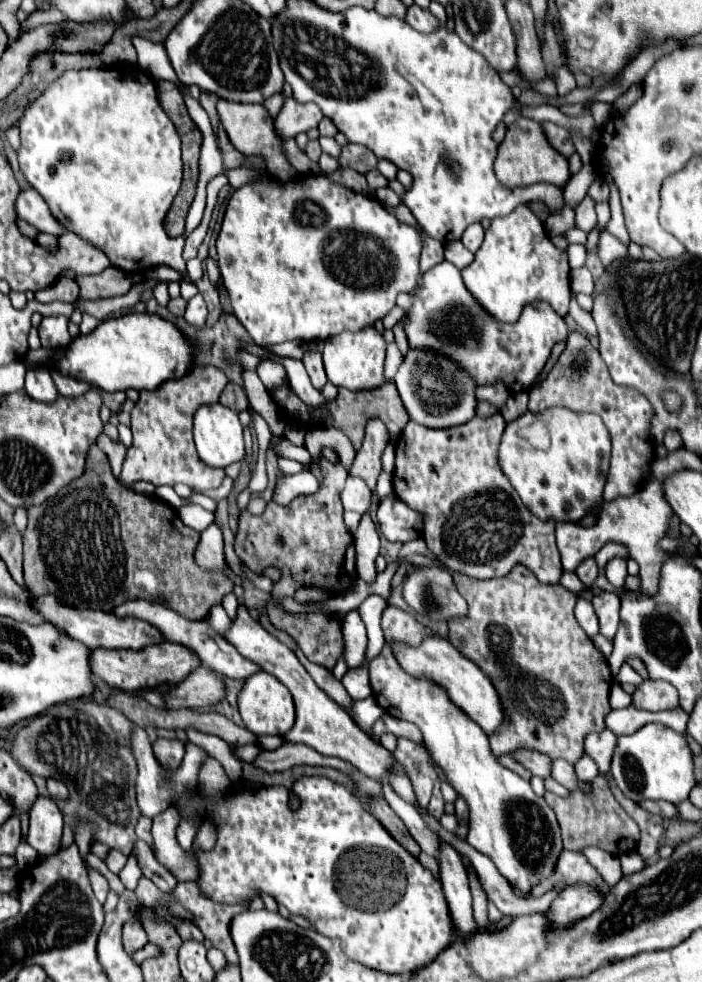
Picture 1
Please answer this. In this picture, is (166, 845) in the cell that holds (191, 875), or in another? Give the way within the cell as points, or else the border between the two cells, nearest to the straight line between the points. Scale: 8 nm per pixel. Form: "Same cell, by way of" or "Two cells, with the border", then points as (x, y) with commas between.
Same cell, by way of (181, 860)

